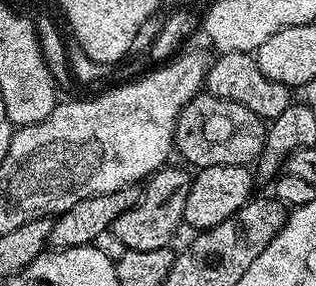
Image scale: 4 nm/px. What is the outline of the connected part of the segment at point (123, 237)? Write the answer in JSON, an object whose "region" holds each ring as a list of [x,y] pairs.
{"region":[[[166,166],[153,173],[144,185],[144,187],[146,186],[145,192],[143,188],[138,195],[135,206],[131,206],[131,210],[127,210],[123,214],[119,214],[119,218],[115,218],[111,236],[121,243],[122,249],[159,250],[170,247],[169,239],[176,234],[177,227],[182,227],[185,219],[185,207],[191,179],[190,173],[185,173],[186,169],[181,168]]]}

